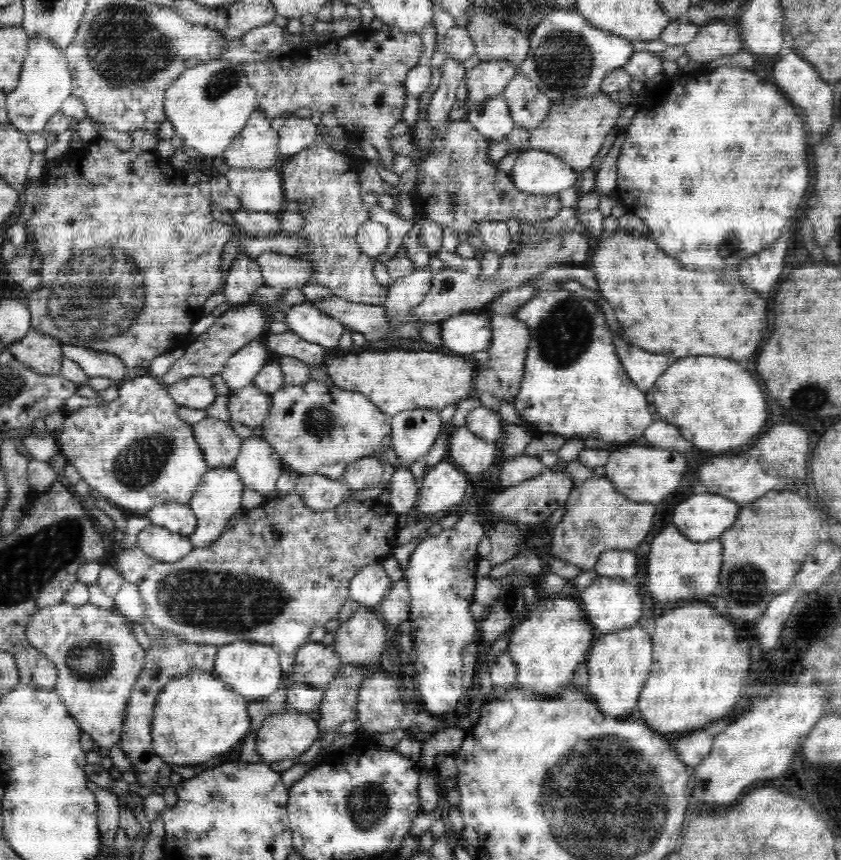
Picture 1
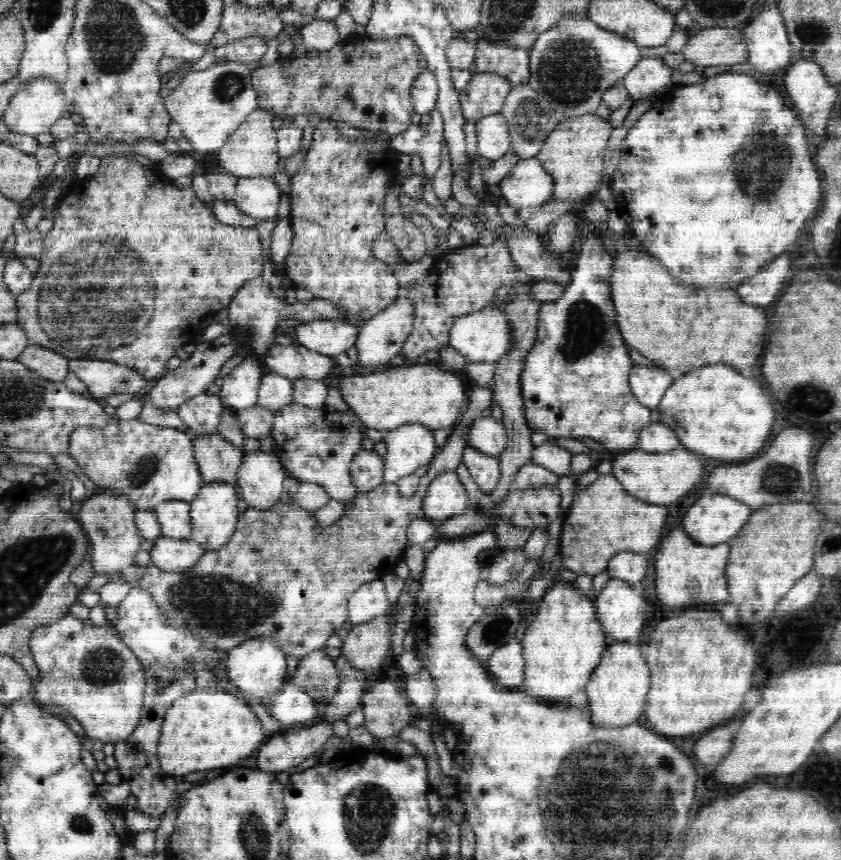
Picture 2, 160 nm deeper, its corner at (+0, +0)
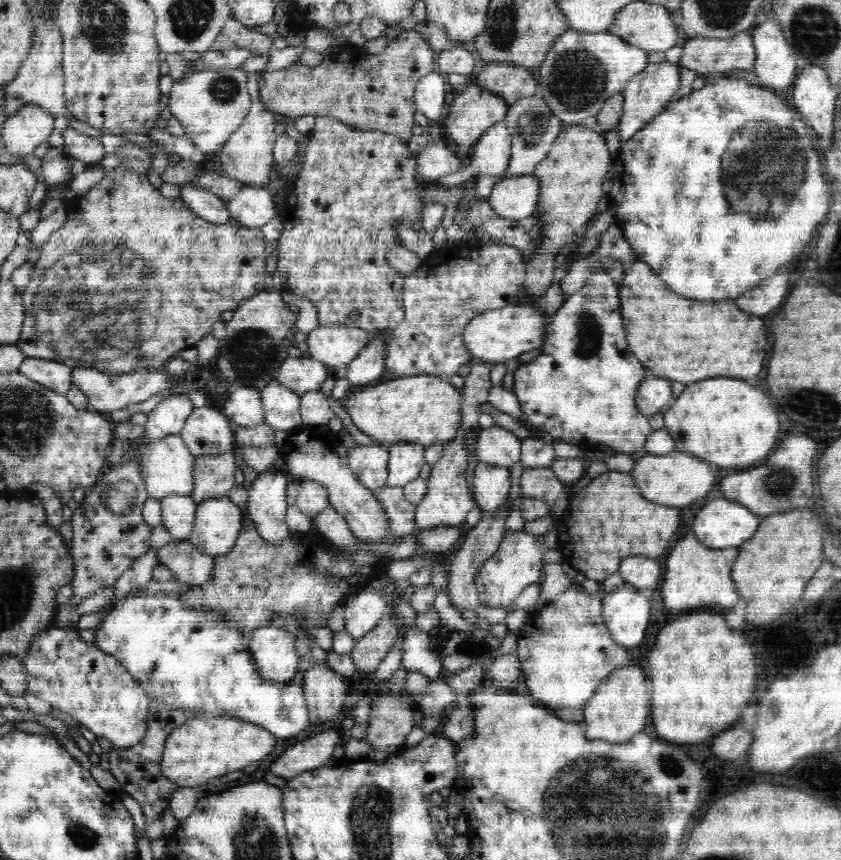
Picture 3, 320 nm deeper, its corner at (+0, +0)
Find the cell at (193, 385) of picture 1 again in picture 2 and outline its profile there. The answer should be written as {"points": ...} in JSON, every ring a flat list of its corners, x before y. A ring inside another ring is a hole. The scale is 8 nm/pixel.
{"points":[[204,392,186,401,182,407,179,407,177,414,184,421,186,432,193,439,198,439,219,433,221,416,225,408,220,396]]}

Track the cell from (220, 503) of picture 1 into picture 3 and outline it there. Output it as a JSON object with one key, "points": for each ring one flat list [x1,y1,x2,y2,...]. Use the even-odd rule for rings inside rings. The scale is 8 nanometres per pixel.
{"points":[[228,496,206,498,197,505,194,527,186,541,213,557,228,554,243,530,242,520,241,510]]}

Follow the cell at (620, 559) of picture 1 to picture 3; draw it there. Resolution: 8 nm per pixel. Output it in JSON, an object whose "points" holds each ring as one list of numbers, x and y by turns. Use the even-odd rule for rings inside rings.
{"points":[[644,555,627,557,620,563,618,570,623,580,636,586,638,590,654,588,656,584,662,583,660,564]]}

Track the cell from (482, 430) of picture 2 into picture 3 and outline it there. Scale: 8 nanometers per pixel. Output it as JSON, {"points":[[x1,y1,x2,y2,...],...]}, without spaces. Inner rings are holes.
{"points":[[498,426,480,429,476,438,477,460,510,469,521,461,521,441,512,432]]}

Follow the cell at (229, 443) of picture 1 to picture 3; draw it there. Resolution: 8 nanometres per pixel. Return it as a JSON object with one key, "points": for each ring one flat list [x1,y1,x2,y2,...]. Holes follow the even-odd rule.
{"points":[[234,453,196,457,193,491,190,495,197,505,206,498,228,496,239,477,240,469]]}

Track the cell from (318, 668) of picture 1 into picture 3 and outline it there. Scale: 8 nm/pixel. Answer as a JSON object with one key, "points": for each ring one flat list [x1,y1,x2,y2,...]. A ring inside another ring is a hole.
{"points":[[316,662,305,672,303,692,310,724,331,720,342,711,347,688,344,681,342,675,332,671,324,662]]}

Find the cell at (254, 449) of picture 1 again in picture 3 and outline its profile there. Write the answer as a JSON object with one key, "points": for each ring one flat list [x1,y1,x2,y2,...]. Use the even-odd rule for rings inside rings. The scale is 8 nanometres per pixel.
{"points":[[273,467,248,486,248,515,260,538,272,545,280,545,292,535,286,523,287,488,286,476]]}

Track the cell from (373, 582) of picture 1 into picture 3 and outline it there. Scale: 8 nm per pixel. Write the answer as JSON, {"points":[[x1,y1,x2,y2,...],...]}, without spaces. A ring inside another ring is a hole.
{"points":[[363,587,345,605,345,631,356,640,378,626,380,618,389,612,381,594,371,587]]}

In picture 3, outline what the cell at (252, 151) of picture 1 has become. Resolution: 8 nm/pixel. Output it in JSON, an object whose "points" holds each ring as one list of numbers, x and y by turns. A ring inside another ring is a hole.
{"points":[[261,72,247,73,246,88,252,98,252,104,248,116,243,123,236,129,236,132,223,144,220,152,220,160,223,169,229,177,242,181,245,184,264,185,270,181,269,172,273,168,277,168,273,157,273,146,275,145,277,136,274,133,276,121,274,113,270,112,259,96,258,78]]}

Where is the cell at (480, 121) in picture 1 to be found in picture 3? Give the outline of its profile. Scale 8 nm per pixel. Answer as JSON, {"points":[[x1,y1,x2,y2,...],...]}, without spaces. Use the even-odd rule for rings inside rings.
{"points":[[504,121,488,128,474,144,465,165,454,174,446,174,438,181,448,187,456,187,471,177,496,176,504,178,511,156,511,136]]}

